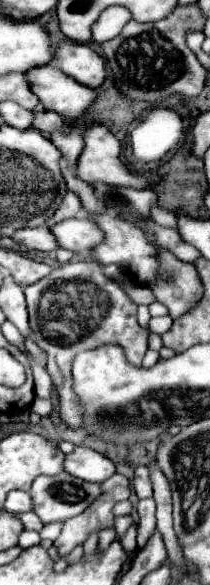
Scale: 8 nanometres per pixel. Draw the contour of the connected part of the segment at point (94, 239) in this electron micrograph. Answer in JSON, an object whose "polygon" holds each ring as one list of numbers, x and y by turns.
{"polygon":[[69,218,51,228,59,248,73,252,91,250,103,240,103,232,89,218]]}

